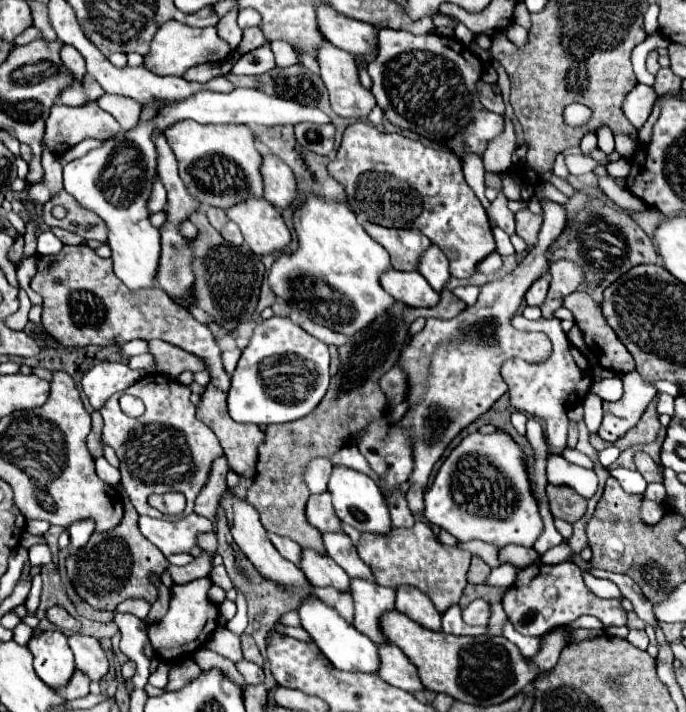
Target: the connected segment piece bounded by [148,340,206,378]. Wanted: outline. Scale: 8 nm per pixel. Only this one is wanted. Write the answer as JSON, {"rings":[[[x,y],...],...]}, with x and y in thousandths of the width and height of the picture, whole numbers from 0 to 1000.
{"rings":[[[216,478],[216,483],[219,483],[219,497],[230,508],[233,525],[245,525],[245,528],[257,531],[268,520],[277,520],[277,522],[300,520],[300,511],[294,503],[289,503],[265,489],[257,489],[239,478]]]}

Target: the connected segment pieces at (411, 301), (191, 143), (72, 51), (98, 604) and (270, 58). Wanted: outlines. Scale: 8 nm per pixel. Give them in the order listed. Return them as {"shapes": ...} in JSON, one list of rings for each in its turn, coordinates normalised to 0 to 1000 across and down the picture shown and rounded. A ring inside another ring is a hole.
{"shapes":[[[[569,376],[554,390],[557,404],[598,433],[633,433],[641,424],[641,413],[630,407],[612,382],[583,382]]],[[[265,169],[242,180],[239,191],[257,216],[262,250],[271,267],[292,287],[332,295],[362,278],[382,278],[382,216],[376,213],[373,191],[362,177],[292,174],[283,169]]],[[[90,65],[87,79],[90,79],[93,93],[96,93],[96,96],[99,96],[99,101],[105,104],[108,115],[111,115],[111,118],[117,118],[117,115],[120,115],[120,107],[125,104],[125,87],[122,87],[120,76],[117,76],[108,65]]],[[[181,702],[181,730],[172,736],[172,742],[166,742],[163,747],[137,747],[128,764],[96,787],[96,801],[114,834],[134,854],[166,857],[175,846],[187,840],[207,840],[219,848],[227,846],[230,831],[216,815],[219,803],[227,803],[233,809],[239,801],[246,801],[254,820],[271,820],[292,809],[303,809],[306,787],[303,778],[294,775],[294,781],[286,784],[280,792],[249,794],[222,761],[210,758],[207,747],[201,744],[201,719],[192,713],[192,708],[187,708],[187,702]]],[[[394,59],[353,76],[353,81],[338,93],[335,101],[343,105],[376,105],[385,104],[391,96],[399,96],[399,76],[394,70]]]]}

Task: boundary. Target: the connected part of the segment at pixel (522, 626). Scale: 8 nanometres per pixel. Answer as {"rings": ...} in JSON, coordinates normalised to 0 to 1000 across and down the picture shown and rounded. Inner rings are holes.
{"rings":[[[834,789],[819,792],[773,792],[761,801],[755,801],[755,812],[749,823],[735,834],[732,840],[735,860],[741,862],[741,871],[758,888],[761,893],[790,893],[808,882],[816,882],[822,876],[831,876],[843,865],[863,862],[869,865],[880,882],[889,879],[913,879],[913,857],[904,848],[904,840],[872,840],[866,837],[848,815],[848,801]]]}

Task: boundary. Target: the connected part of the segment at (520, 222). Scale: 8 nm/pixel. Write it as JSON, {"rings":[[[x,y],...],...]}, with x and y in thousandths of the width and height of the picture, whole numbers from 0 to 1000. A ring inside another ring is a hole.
{"rings":[[[773,295],[752,298],[752,329],[755,329],[770,346],[778,346],[778,343],[781,343],[787,317],[790,317],[790,303],[776,301]]]}

